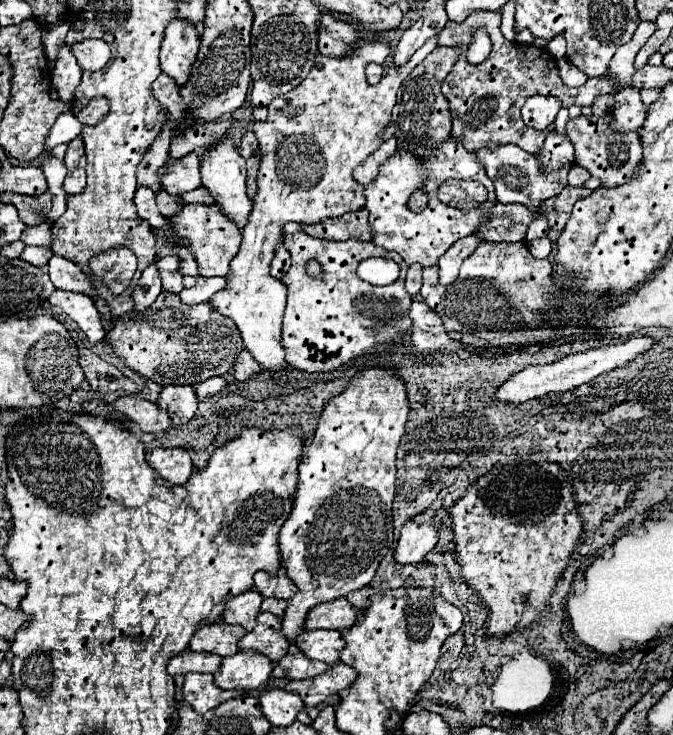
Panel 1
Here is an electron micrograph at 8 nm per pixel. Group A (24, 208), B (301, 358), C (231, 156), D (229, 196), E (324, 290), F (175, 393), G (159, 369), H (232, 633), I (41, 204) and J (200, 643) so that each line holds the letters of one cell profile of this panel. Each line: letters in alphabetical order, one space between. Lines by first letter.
A I
B E
C D
F
G
H J

